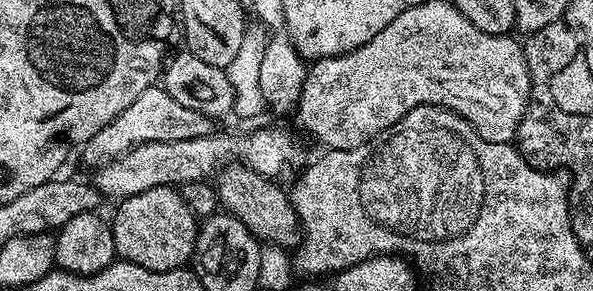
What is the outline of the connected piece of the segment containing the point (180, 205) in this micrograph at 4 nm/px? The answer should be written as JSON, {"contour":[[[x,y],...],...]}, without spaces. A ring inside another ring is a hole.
{"contour":[[[175,187],[142,190],[142,194],[123,197],[117,204],[110,227],[119,259],[155,272],[185,267],[193,259],[198,217]]]}

